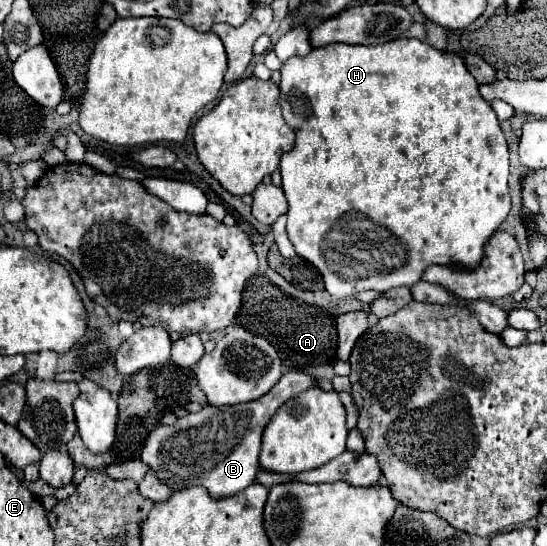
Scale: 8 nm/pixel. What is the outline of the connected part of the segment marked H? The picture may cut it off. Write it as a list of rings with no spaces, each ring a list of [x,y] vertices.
[[[415,38],[393,40],[387,44],[365,46],[333,43],[325,48],[313,48],[307,56],[295,56],[281,68],[281,108],[289,126],[297,132],[297,144],[281,160],[283,192],[289,202],[287,234],[297,254],[309,260],[323,276],[325,290],[335,298],[349,298],[361,290],[385,292],[395,286],[413,286],[421,280],[427,266],[457,266],[475,270],[483,256],[485,244],[499,230],[511,210],[509,196],[509,154],[507,142],[499,128],[497,116],[487,100],[479,94],[479,84],[469,74],[461,56],[429,48]]]

